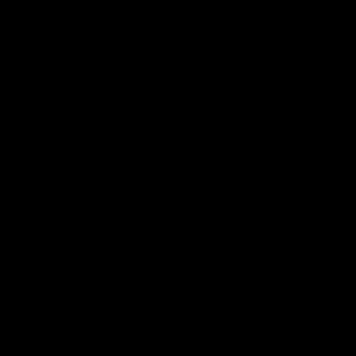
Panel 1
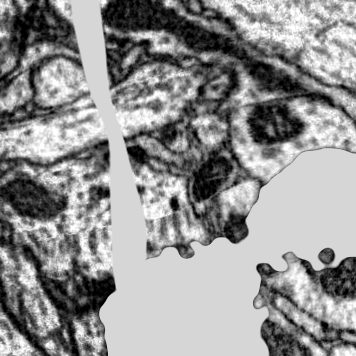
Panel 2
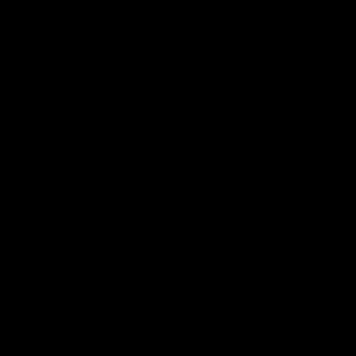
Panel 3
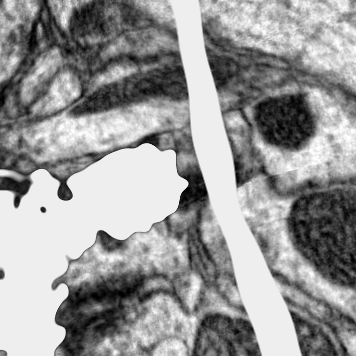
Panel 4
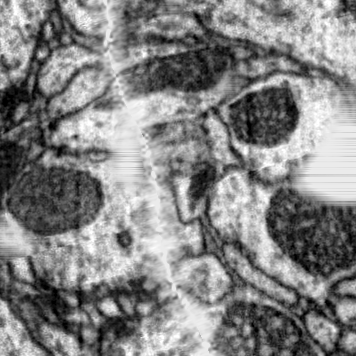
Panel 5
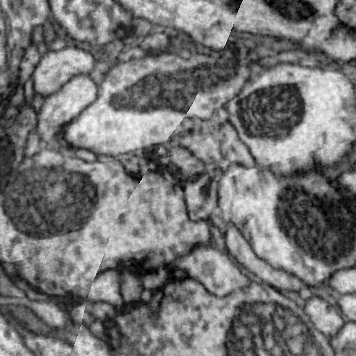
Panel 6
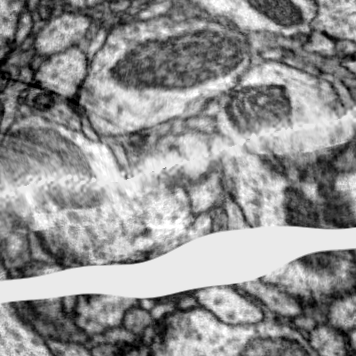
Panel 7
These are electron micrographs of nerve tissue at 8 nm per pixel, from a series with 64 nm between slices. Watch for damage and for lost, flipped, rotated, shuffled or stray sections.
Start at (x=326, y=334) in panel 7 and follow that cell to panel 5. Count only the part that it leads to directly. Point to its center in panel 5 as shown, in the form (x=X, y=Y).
(x=327, y=332)

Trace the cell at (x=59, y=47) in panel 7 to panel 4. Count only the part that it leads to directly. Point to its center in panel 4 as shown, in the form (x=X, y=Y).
(x=45, y=66)

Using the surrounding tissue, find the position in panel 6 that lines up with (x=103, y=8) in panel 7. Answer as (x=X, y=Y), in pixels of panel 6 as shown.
(x=110, y=41)

